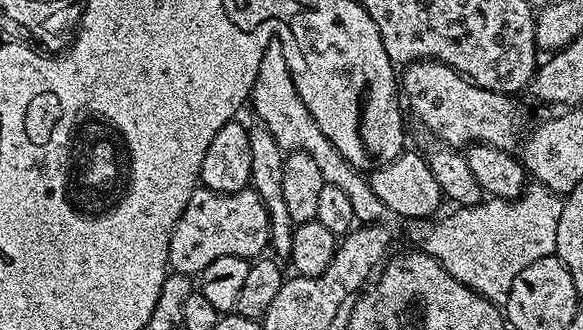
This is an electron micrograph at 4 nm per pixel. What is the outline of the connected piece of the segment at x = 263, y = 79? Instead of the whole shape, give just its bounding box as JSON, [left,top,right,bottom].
[250,37,564,305]

